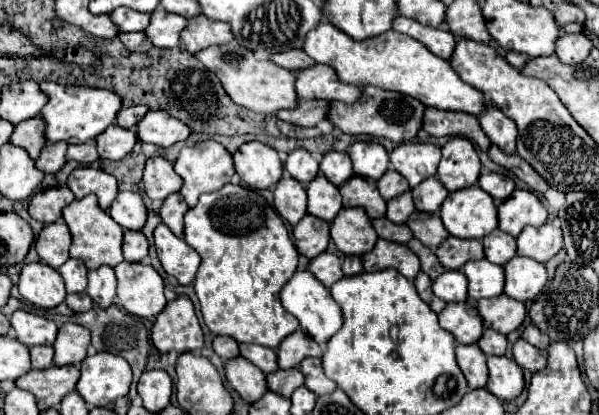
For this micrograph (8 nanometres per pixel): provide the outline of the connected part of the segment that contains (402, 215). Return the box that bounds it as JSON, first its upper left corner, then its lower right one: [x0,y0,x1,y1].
[387,190,415,224]

